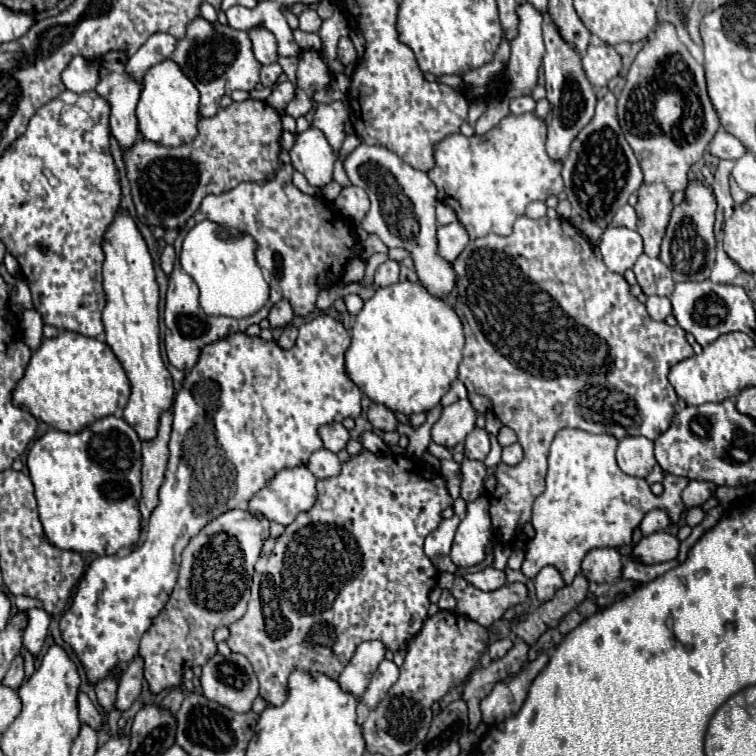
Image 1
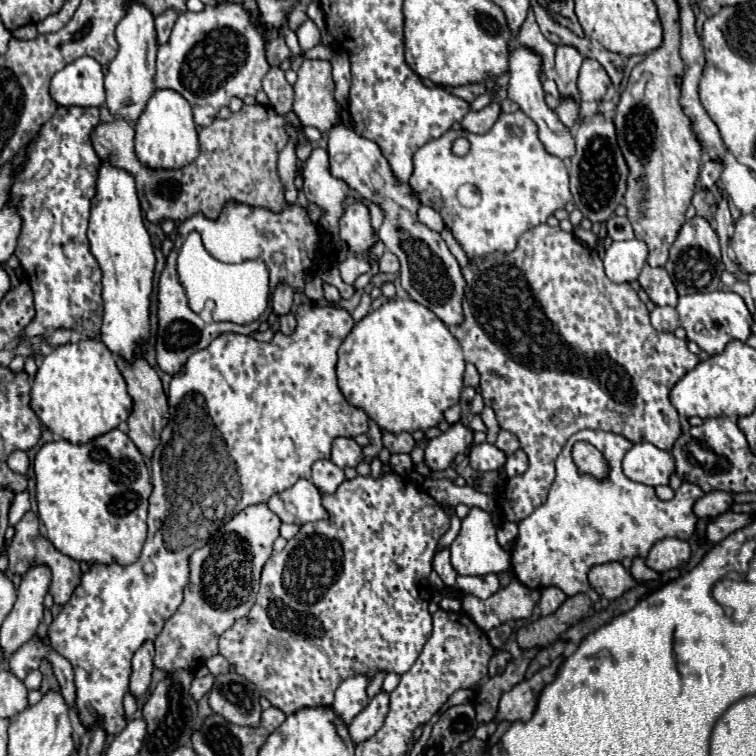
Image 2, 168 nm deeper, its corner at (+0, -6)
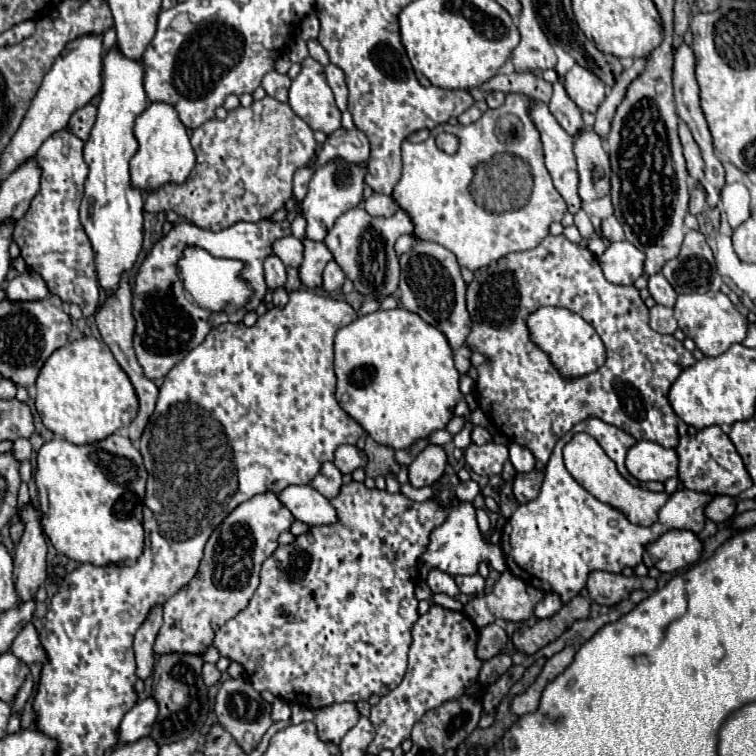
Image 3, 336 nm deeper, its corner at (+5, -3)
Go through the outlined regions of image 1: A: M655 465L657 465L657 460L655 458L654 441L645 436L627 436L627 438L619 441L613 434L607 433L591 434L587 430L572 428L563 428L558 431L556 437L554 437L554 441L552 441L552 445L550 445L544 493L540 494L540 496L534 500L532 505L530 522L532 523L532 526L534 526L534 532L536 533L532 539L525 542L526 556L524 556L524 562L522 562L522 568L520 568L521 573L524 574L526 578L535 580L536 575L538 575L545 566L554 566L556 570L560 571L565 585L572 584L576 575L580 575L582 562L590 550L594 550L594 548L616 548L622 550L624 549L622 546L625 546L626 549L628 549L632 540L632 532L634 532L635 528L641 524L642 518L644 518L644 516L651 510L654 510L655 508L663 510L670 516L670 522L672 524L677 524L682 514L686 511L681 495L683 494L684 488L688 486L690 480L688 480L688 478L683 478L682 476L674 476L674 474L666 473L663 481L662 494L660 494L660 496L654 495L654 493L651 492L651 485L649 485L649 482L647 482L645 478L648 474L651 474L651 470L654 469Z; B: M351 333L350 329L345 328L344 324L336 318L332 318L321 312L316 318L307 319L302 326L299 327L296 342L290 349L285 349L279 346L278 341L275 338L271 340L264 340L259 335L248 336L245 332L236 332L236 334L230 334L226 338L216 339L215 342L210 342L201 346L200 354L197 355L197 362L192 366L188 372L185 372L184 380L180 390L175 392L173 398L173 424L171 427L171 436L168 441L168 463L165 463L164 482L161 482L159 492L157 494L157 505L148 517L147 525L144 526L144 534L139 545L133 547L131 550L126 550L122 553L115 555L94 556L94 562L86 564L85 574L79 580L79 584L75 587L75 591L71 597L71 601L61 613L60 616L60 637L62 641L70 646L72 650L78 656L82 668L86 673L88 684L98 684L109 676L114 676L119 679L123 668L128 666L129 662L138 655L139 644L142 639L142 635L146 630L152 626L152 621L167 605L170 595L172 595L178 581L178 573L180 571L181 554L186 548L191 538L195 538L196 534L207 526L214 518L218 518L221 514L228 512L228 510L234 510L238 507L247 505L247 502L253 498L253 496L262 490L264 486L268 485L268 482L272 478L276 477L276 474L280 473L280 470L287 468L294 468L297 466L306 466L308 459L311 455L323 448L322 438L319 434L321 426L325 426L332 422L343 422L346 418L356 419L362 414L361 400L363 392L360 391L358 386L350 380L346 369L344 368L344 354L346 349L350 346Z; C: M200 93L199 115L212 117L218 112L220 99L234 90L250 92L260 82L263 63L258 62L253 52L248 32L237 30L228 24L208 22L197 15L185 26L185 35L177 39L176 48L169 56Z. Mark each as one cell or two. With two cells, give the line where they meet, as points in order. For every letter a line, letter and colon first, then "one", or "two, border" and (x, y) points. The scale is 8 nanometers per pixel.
A: two, border (619, 441), (614, 455), (617, 465), (626, 473), (644, 479)
B: one
C: one

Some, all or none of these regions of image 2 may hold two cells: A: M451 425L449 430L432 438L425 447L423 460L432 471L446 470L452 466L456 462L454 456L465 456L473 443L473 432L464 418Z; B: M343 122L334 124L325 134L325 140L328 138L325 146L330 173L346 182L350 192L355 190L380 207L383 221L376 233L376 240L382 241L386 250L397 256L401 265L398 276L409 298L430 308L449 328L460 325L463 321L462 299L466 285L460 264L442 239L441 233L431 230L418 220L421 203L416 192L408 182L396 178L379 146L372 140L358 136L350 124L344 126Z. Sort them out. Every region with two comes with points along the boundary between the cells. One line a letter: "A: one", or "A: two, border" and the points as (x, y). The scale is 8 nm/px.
A: one
B: one

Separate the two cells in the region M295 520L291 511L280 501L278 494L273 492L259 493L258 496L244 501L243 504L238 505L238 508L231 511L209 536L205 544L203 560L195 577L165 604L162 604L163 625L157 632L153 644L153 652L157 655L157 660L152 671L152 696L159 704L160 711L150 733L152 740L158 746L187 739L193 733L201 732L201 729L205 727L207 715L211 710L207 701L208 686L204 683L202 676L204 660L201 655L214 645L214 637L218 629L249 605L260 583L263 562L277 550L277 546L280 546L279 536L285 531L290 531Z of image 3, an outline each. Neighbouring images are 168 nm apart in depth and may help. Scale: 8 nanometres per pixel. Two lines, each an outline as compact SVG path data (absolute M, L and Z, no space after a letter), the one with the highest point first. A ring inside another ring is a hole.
M273 492L259 493L231 511L209 536L195 577L162 604L163 625L153 644L154 654L203 655L214 645L218 629L249 605L260 583L263 562L277 550L279 536L290 531L295 520Z
M173 652L157 656L152 671L152 696L159 704L160 711L152 725L150 736L158 746L187 739L205 727L207 715L211 710L207 701L208 686L202 676L203 661L201 655L193 653Z

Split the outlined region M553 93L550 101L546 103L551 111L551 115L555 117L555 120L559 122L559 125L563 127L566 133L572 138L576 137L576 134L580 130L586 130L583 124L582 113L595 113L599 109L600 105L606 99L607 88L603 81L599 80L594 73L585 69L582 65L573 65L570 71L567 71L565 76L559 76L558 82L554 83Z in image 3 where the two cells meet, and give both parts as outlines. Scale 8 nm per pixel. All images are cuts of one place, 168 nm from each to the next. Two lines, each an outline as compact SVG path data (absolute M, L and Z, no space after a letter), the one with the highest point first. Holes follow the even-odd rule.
M573 65L564 76L565 92L570 99L585 113L595 113L606 99L607 88L603 81L582 65Z
M559 76L558 82L552 86L552 97L546 105L549 107L551 115L559 122L559 125L563 127L569 136L574 138L580 130L586 130L583 124L582 111L580 111L579 107L570 99L567 92L565 92L564 76Z

